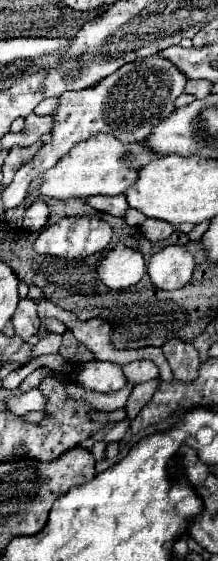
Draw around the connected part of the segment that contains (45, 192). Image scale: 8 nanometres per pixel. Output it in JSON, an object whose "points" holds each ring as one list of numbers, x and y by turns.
{"points":[[98,134,86,142,76,144,58,164,44,172,42,184,32,192,32,202,38,200,70,200,70,198,88,198,94,194,124,194,130,184,136,180,136,172,142,164,150,162,156,156,150,156,142,142,122,144,114,136]]}

